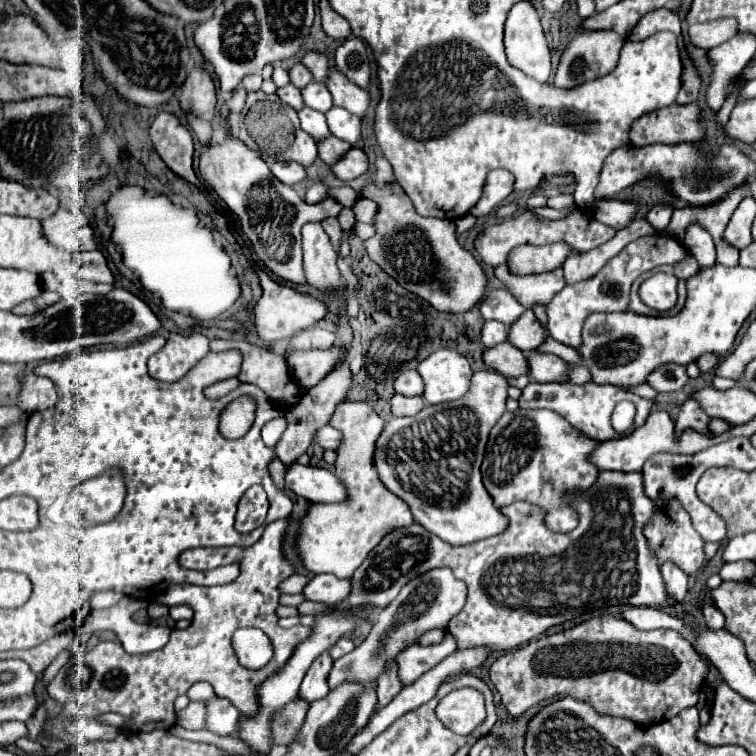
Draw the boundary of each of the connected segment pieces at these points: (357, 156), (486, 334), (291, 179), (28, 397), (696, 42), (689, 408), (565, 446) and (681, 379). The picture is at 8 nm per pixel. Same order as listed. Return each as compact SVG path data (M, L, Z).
M349 148L349 152L345 152L341 156L341 160L337 160L333 166L331 166L331 172L343 180L343 182L349 182L349 180L355 180L359 178L361 174L365 174L369 168L369 160L367 160L367 154L361 150L361 148Z
M485 320L481 328L481 342L489 348L493 344L507 342L507 326L497 320Z
M277 160L271 164L271 172L277 180L281 180L287 186L293 186L301 180L305 180L305 168L291 160Z
M27 374L21 380L21 390L17 394L17 406L25 412L51 408L59 400L57 386L49 378Z
M717 18L713 22L705 22L705 24L695 24L689 26L689 40L693 46L709 50L715 48L723 42L727 42L729 38L733 38L737 34L737 20L729 20L729 18Z
M687 398L677 416L677 430L681 432L681 428L695 428L699 432L709 434L707 422L709 422L709 416L699 408L699 404L695 400Z
M519 410L515 414L505 412L489 434L485 458L481 464L483 484L489 492L489 496L493 498L495 506L507 506L517 500L527 500L527 502L539 504L551 512L559 510L559 506L561 506L561 518L545 518L545 522L553 532L569 532L577 526L577 514L567 506L567 502L563 500L563 494L571 488L585 490L593 484L599 470L587 462L587 454L595 446L597 446L595 440L581 436L581 432L577 432L577 428L571 428L571 424L565 418L557 416L555 412L549 412L549 410Z
M665 364L665 368L657 368L653 376L649 376L647 384L655 388L657 392L675 392L687 382L685 368L679 368L675 364Z

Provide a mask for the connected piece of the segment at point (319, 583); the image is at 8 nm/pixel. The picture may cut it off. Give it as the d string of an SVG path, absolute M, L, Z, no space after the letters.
M317 574L305 584L303 596L311 602L323 602L327 606L333 606L341 604L347 598L349 588L351 588L349 580L341 580L329 574Z

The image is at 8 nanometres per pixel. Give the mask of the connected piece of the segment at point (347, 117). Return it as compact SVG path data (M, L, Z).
M333 106L329 112L325 112L325 116L327 116L327 124L333 136L347 140L349 144L355 144L355 140L361 134L361 120L357 116L353 116L341 106Z

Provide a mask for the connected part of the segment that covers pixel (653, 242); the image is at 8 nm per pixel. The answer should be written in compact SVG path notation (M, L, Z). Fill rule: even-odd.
M653 234L653 236L637 238L635 242L627 244L617 256L613 256L593 278L573 284L573 286L565 286L561 292L557 292L553 296L553 300L547 308L549 336L567 346L577 348L577 344L581 344L581 326L589 314L627 310L629 288L639 274L643 274L655 266L661 266L661 264L675 264L677 260L683 260L683 256L685 256L685 246L671 236Z

